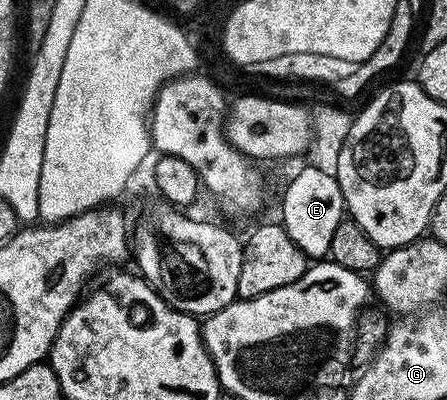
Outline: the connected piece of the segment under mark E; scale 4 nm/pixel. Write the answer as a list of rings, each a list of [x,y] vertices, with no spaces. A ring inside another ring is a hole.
[[[309,165],[303,166],[303,171],[294,175],[294,180],[286,187],[282,195],[282,228],[296,241],[296,245],[307,260],[322,261],[330,254],[332,237],[336,234],[336,225],[340,225],[344,218],[344,204],[338,180],[319,169]]]

